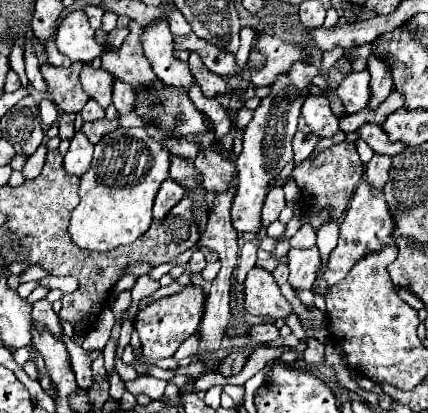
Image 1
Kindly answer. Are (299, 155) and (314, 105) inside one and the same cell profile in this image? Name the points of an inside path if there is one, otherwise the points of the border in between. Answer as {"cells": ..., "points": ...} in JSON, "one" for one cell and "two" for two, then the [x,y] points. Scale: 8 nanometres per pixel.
{"cells":"two","points":[[306,124],[307,126],[309,126],[309,128],[311,128],[311,130],[313,130],[313,134],[320,136],[321,139]]}

